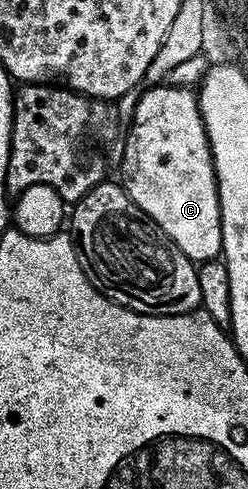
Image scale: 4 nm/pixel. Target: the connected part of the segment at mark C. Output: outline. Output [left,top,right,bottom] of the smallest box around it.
[122,86,222,265]

